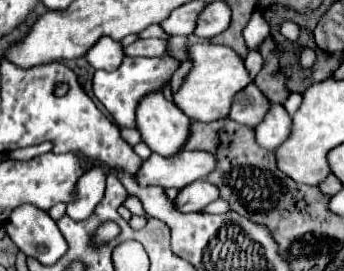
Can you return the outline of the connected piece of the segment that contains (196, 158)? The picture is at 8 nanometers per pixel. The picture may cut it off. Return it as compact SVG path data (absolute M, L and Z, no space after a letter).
M184 150L172 158L152 154L148 160L144 160L138 172L138 182L154 184L160 188L184 188L190 182L206 178L216 164L216 154L206 150Z

